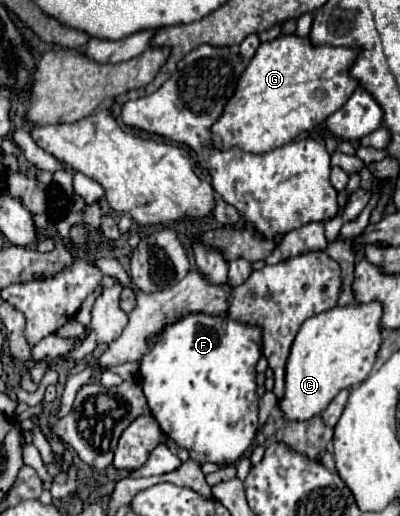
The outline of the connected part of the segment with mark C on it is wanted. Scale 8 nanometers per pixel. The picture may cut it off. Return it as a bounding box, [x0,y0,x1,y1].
[279,302,383,422]

